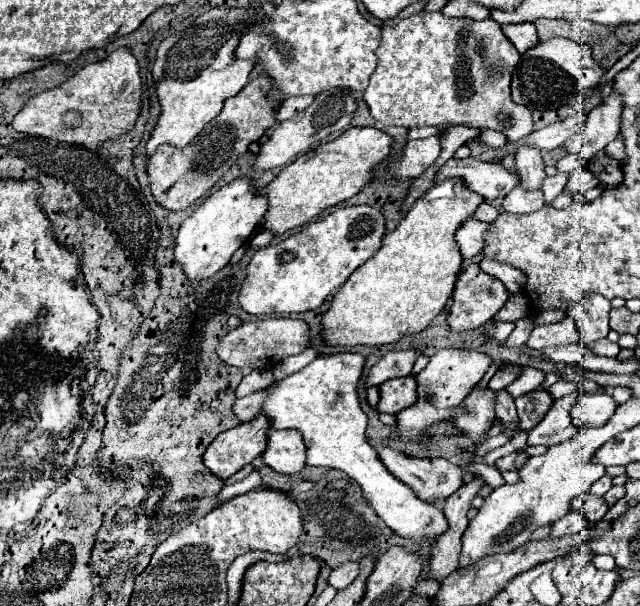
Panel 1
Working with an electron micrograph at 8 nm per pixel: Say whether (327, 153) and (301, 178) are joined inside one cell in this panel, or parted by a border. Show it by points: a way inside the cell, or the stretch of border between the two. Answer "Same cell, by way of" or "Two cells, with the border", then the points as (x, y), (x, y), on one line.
Same cell, by way of (314, 166)

